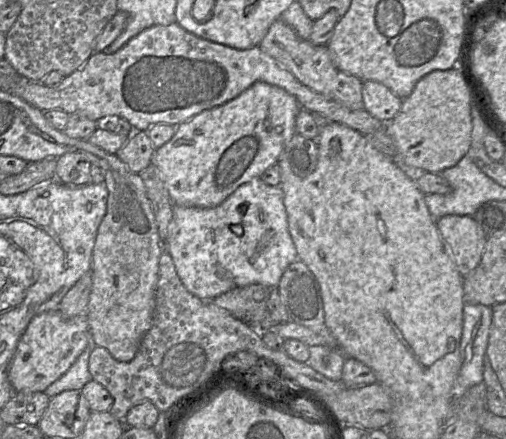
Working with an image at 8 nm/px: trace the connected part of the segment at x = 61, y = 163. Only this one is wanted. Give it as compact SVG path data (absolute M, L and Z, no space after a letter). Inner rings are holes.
M67 152L56 158L56 179L67 185L87 185L91 181L91 163L85 155Z

